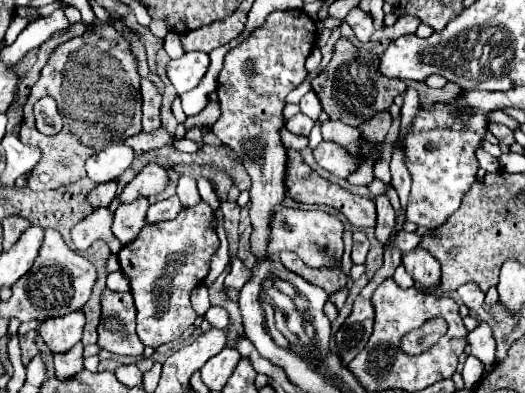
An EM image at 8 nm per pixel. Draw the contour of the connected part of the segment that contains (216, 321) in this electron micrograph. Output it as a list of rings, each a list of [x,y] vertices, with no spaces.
[[[211,306],[204,316],[212,327],[224,329],[230,323],[228,312],[220,306]]]

